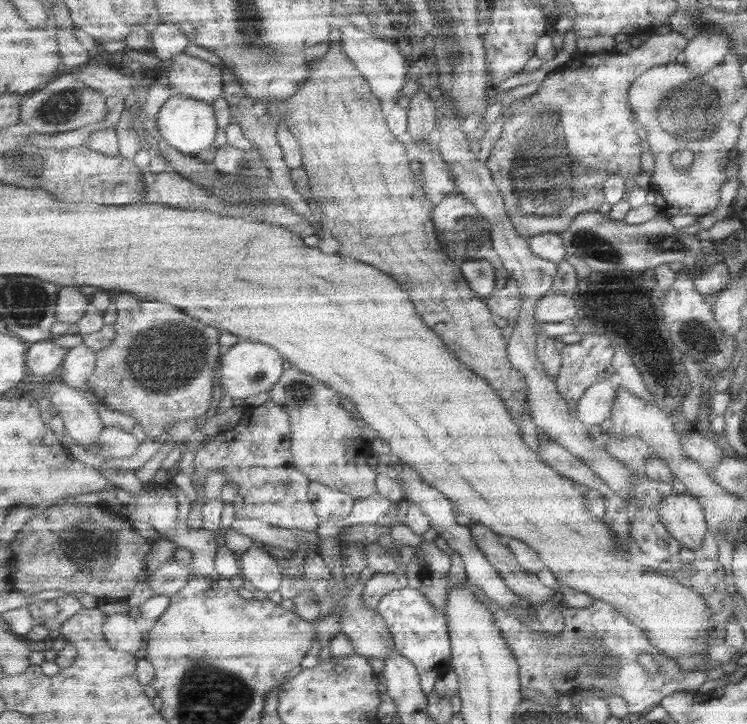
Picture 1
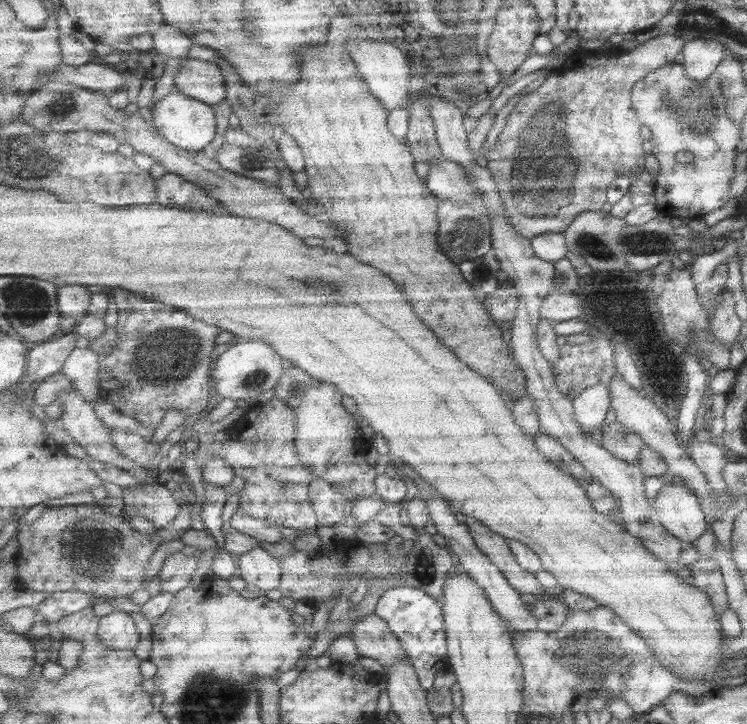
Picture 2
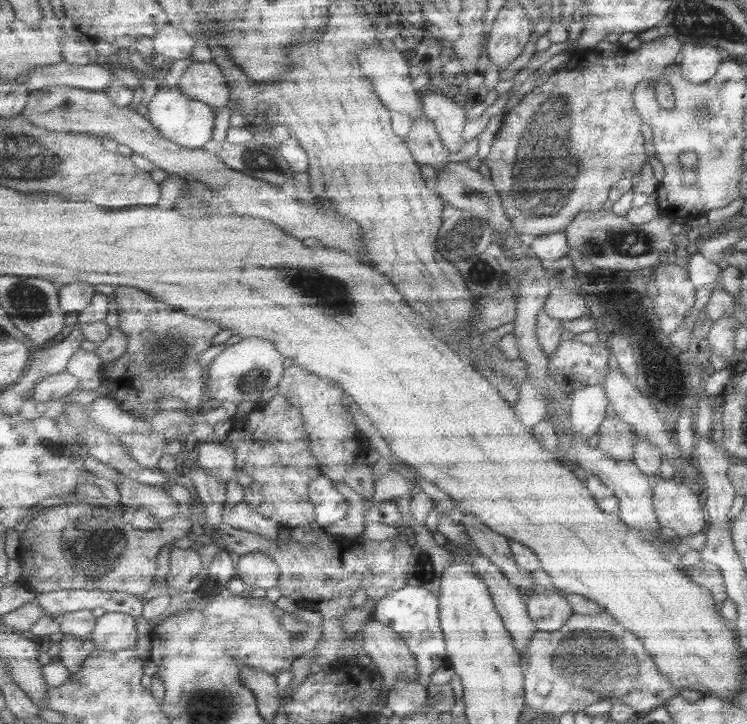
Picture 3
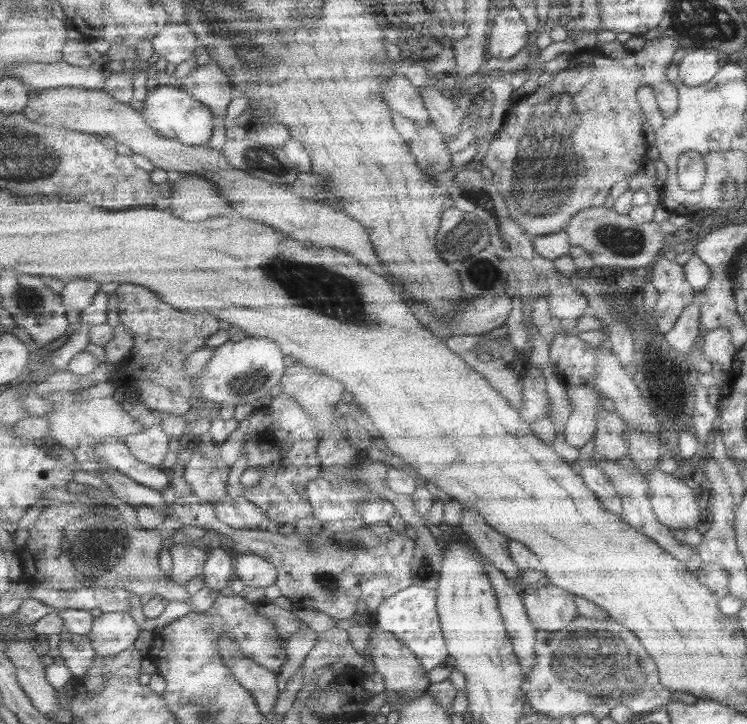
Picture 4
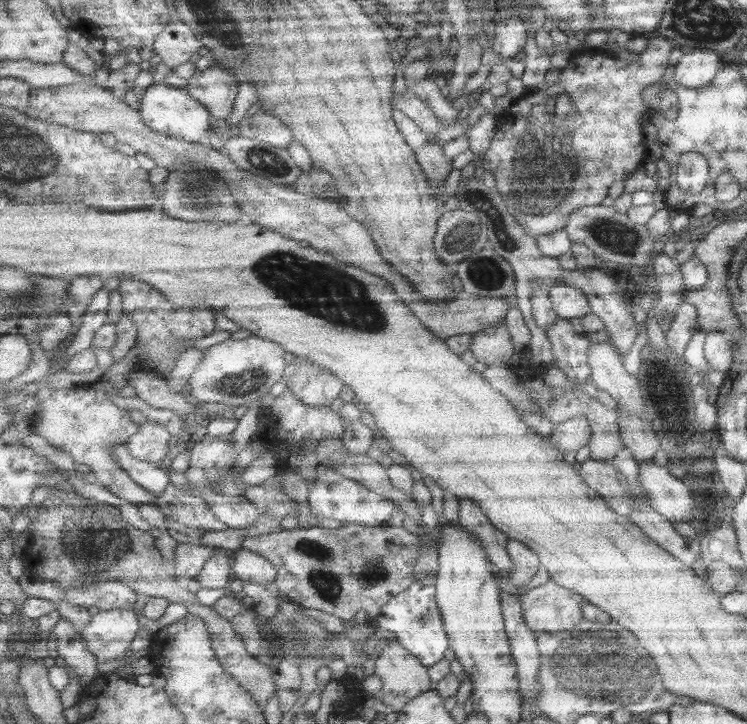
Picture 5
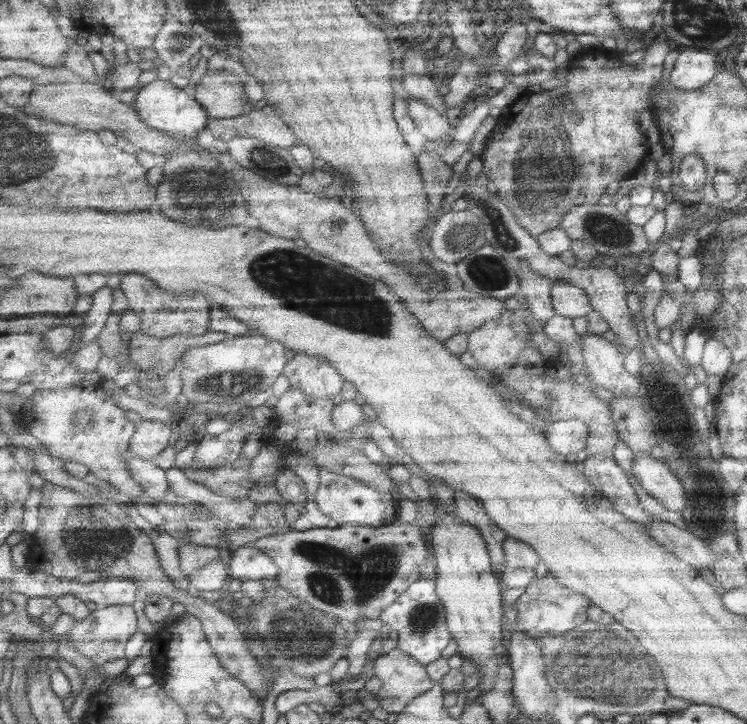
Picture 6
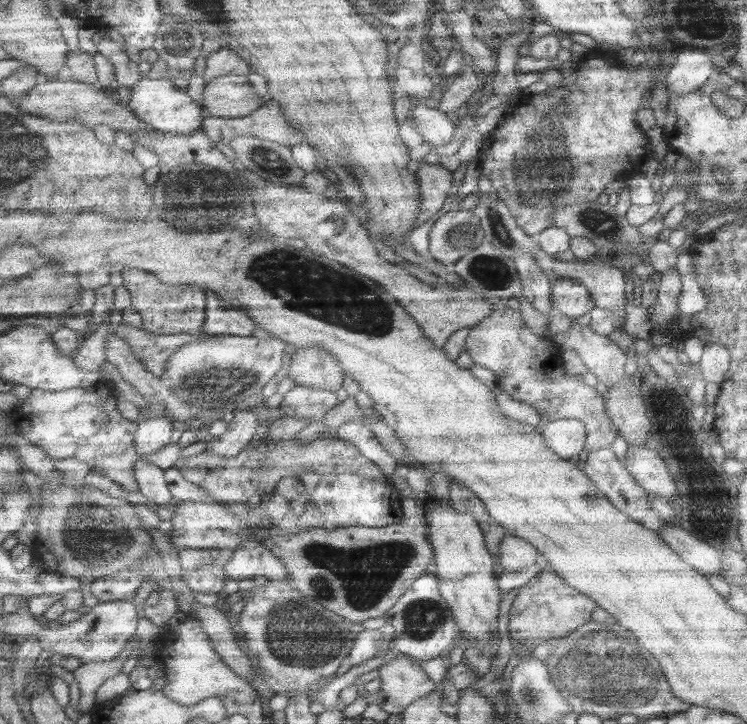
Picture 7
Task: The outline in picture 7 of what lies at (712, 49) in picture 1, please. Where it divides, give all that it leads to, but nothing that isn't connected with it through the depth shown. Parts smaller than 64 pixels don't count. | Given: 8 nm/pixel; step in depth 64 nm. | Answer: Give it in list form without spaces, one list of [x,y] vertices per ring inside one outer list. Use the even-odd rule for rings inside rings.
[[[691,48],[689,52],[681,52],[679,58],[673,62],[669,74],[667,74],[667,92],[677,96],[689,96],[695,92],[695,88],[703,86],[711,76],[713,66],[709,62],[709,56],[705,56],[703,50]]]

